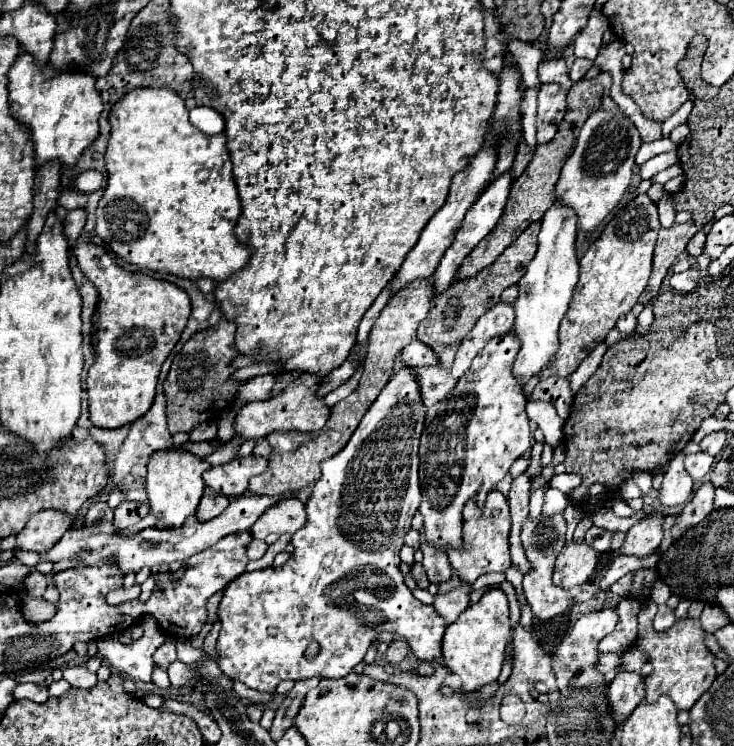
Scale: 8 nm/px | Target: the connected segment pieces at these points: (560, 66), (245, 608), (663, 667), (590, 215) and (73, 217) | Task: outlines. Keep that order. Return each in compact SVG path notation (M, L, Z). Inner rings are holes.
M565 60L541 62L539 80L541 80L541 84L559 84L565 92L569 92L569 88L573 86L573 82L569 78L569 70L565 66Z
M403 366L385 384L347 446L321 464L321 478L315 482L305 502L307 522L293 534L291 544L295 550L289 560L279 568L269 566L239 574L225 586L217 612L221 632L217 638L219 656L215 660L225 678L269 694L275 692L281 680L303 680L313 676L339 680L363 660L381 632L403 636L421 660L431 662L435 656L441 656L441 638L447 624L437 616L433 606L421 604L411 594L399 570L403 536L411 528L413 514L421 502L417 466L425 412L427 408L421 400L415 368ZM311 640L321 644L321 652L317 658L307 660L303 652Z
M647 602L643 604L639 612L639 638L637 648L649 656L649 662L653 664L653 672L645 676L645 700L643 702L657 702L659 696L669 696L677 710L691 710L691 706L701 698L701 694L711 686L717 672L713 666L713 658L703 642L703 628L699 620L683 618L681 622L675 622L667 632L655 632L653 618L647 610Z
M599 110L585 120L573 154L565 160L559 182L555 186L555 202L575 210L577 228L581 232L595 230L603 222L603 218L617 206L629 186L639 146L639 132L625 114Z
M83 208L79 210L71 210L65 220L63 220L63 234L69 242L77 242L83 226L85 226L85 220L87 220L87 212Z

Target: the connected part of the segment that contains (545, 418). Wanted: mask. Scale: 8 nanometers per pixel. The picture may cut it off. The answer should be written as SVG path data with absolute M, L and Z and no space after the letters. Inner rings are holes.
M529 400L527 402L527 416L531 422L535 422L543 430L545 444L549 444L551 448L557 448L561 442L561 434L563 434L563 420L555 412L555 406Z

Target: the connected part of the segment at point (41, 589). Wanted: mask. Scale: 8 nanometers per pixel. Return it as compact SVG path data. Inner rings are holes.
M33 572L31 576L25 578L25 586L31 596L42 597L47 587L47 580L41 572Z

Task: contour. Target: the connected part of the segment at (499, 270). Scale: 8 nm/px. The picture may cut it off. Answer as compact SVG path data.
M533 222L527 230L521 232L521 236L491 266L483 268L473 278L453 282L447 292L443 292L441 296L437 294L433 298L433 308L431 308L429 316L419 324L417 340L435 350L435 354L439 356L439 362L445 370L449 370L453 366L455 354L457 354L463 338L473 330L475 322L499 302L499 296L503 294L505 288L519 282L519 278L525 274L527 264L533 260L533 256L537 252L539 230L541 230L541 222Z

